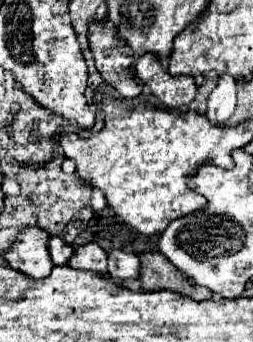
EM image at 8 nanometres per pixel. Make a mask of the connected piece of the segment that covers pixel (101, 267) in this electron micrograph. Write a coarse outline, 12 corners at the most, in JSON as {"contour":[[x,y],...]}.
{"contour":[[100,245],[74,249],[68,265],[106,273],[108,255]]}

